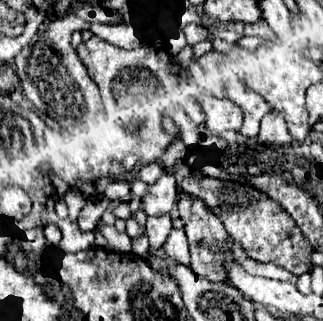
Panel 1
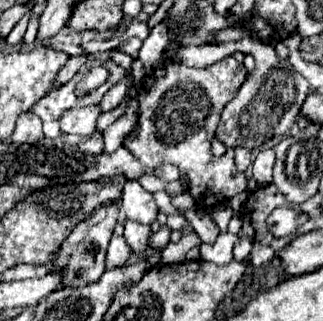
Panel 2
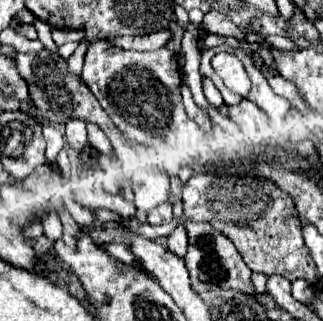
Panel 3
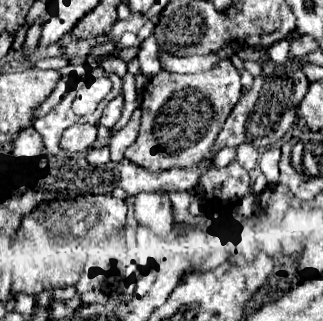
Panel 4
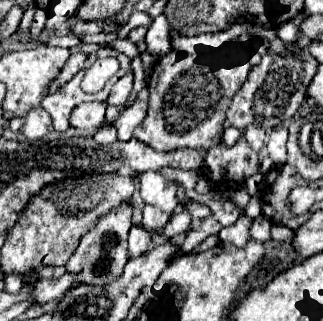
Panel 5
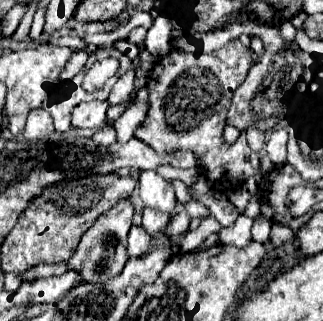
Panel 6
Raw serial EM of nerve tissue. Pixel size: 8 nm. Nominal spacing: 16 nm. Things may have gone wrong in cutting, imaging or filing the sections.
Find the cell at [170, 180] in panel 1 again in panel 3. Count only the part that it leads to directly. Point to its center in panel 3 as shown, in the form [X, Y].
[149, 191]

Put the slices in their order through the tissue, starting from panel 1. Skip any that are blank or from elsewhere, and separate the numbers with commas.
1, 2, 6, 5, 4, 3

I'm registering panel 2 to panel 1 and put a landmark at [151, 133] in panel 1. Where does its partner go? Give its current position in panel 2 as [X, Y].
[150, 143]

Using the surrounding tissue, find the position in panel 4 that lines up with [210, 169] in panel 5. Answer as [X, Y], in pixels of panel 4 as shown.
[203, 189]

